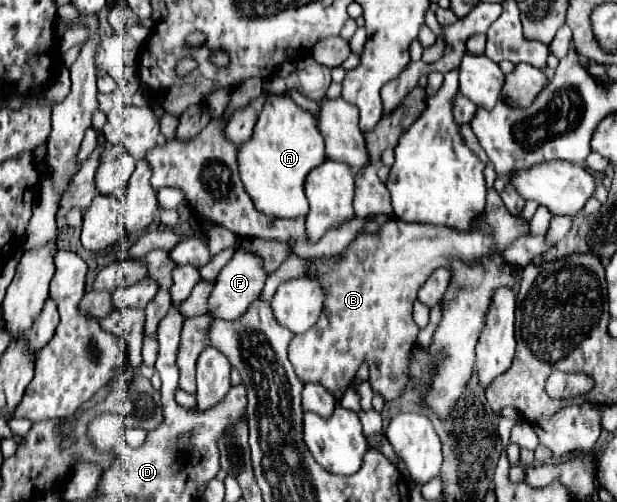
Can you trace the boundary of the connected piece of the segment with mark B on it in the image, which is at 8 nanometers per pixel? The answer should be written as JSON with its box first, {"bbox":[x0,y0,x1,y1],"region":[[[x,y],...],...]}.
{"bbox":[289,190,531,400],"region":[[[495,190],[487,192],[487,206],[481,216],[475,218],[469,230],[455,230],[449,226],[433,226],[433,224],[409,224],[401,222],[397,218],[389,220],[381,226],[381,232],[377,236],[365,234],[363,230],[357,232],[355,240],[345,250],[343,258],[315,258],[311,274],[321,280],[321,284],[327,290],[327,300],[323,306],[323,312],[313,328],[309,328],[305,334],[295,336],[289,344],[289,360],[297,372],[297,376],[303,382],[313,382],[325,386],[335,398],[341,398],[343,392],[349,388],[355,372],[359,370],[361,362],[369,362],[369,384],[375,388],[385,400],[393,400],[401,394],[401,390],[407,386],[407,362],[409,352],[413,348],[413,342],[417,340],[419,326],[413,322],[411,308],[417,300],[417,290],[421,284],[429,278],[433,270],[439,266],[451,268],[451,258],[463,260],[465,264],[475,264],[485,256],[503,254],[507,246],[517,242],[523,236],[531,236],[529,220],[517,218],[507,212],[507,208],[501,202],[501,196]]]}

